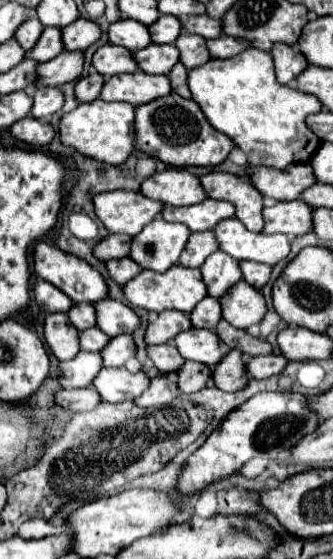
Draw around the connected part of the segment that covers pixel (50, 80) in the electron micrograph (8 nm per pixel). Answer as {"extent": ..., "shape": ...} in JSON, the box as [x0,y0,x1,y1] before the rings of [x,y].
{"extent":[37,51,83,87],"shape":[[[63,51],[55,59],[37,67],[39,83],[49,87],[61,87],[69,81],[79,79],[83,71],[83,51]]]}

